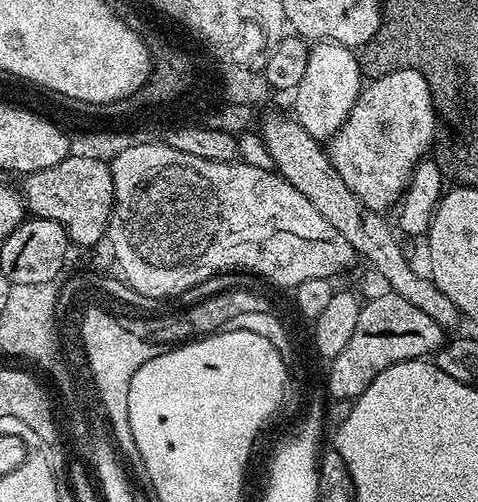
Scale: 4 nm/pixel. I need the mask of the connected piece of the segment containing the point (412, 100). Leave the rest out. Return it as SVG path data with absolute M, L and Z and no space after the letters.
M401 67L389 74L376 76L361 90L345 122L327 143L329 160L335 165L347 187L372 211L382 213L394 208L409 186L417 162L420 162L437 133L433 95L426 78L417 70Z

